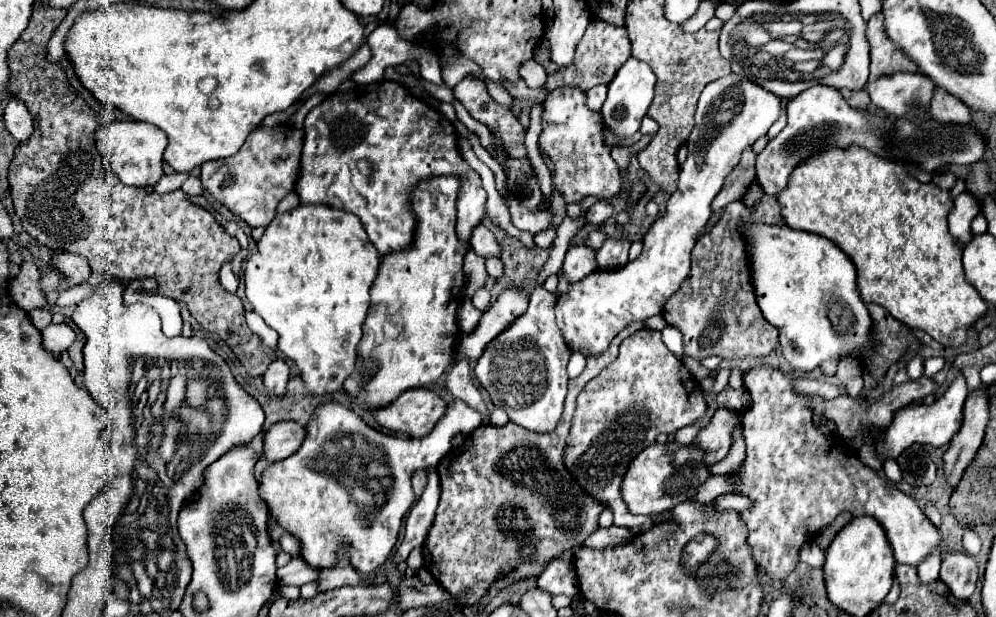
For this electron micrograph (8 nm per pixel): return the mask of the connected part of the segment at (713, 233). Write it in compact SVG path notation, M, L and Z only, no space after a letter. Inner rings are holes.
M763 196L755 210L749 210L741 200L731 202L719 222L699 236L691 252L691 272L683 280L681 288L665 304L663 316L667 324L673 324L683 332L685 356L703 360L707 356L719 358L763 358L767 356L779 338L775 326L771 326L755 300L753 286L749 282L745 240L741 238L737 224L741 220L755 220L767 224L785 224L779 212L779 204L773 196Z

